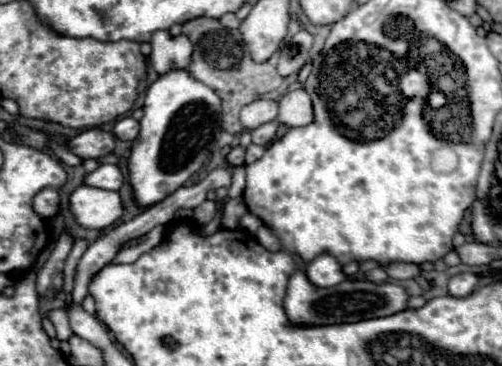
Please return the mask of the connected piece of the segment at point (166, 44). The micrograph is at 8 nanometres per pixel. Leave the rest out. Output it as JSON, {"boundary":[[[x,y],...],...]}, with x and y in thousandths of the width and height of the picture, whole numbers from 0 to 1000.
{"boundary":[[[313,85],[301,107],[301,183],[325,205],[349,189],[373,189],[376,156],[384,145],[384,123],[376,123],[376,107],[369,96],[341,101],[337,85]]]}

